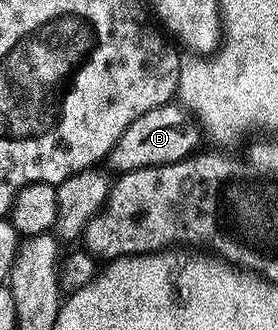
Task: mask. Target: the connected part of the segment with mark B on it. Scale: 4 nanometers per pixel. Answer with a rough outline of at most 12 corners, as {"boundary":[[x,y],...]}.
{"boundary":[[176,102],[127,125],[108,170],[176,163],[199,131]]}

